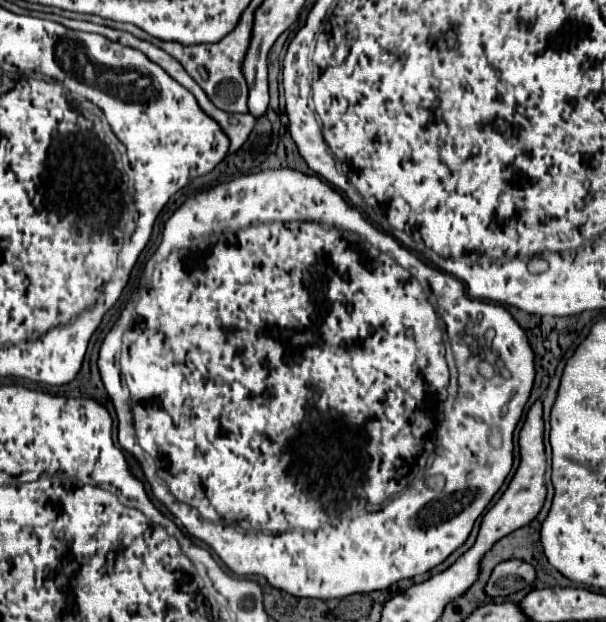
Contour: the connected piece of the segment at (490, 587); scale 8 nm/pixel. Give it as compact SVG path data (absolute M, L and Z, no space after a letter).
M507 560L493 568L483 590L491 598L511 596L513 592L527 588L533 580L535 580L535 570L531 564L521 560Z

